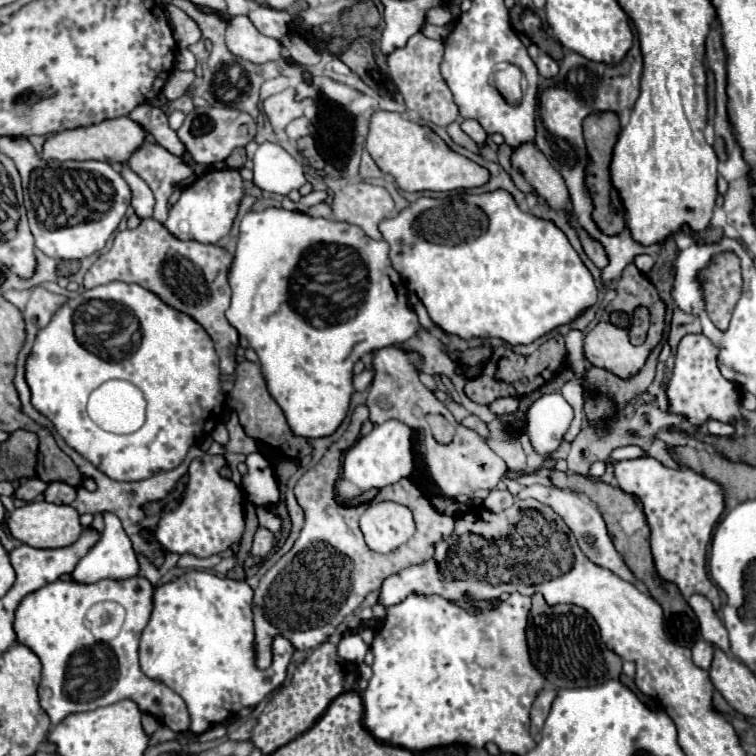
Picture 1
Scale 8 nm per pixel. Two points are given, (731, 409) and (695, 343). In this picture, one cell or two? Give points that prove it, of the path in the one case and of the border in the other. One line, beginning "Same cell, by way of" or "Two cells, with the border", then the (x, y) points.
Same cell, by way of (692, 384)

